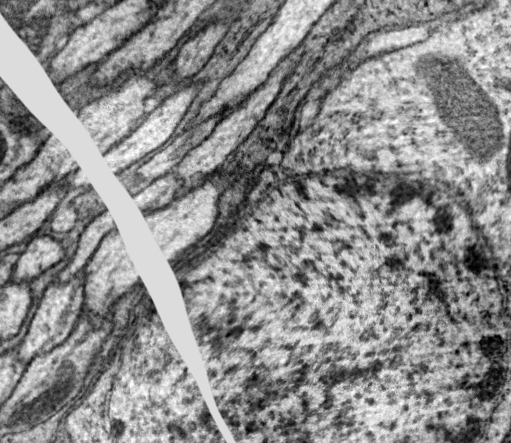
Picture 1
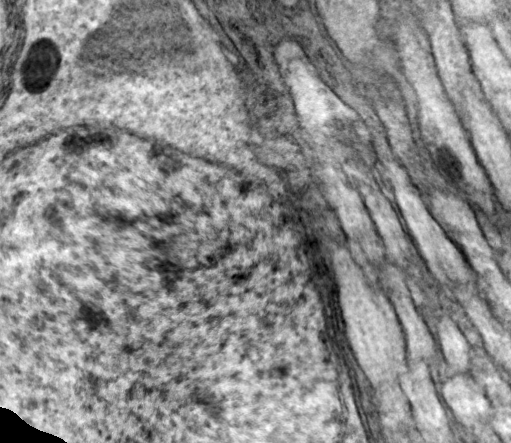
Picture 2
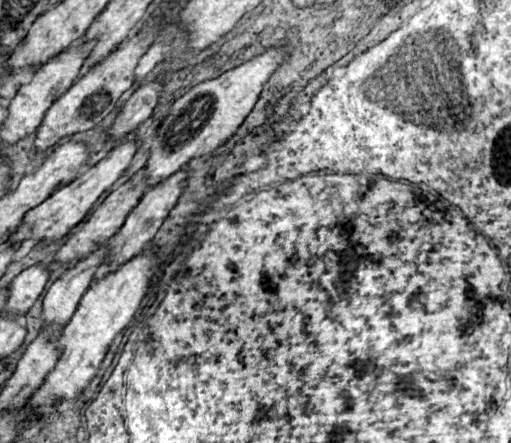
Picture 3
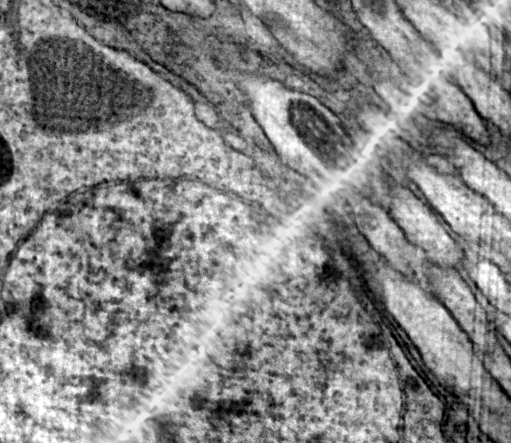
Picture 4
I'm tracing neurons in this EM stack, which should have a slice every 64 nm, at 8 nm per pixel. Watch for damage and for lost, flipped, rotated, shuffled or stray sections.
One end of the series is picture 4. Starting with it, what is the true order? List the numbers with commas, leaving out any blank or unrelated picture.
4, 3, 2, 1

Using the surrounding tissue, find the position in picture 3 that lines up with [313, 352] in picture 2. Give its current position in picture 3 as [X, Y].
[163, 332]

